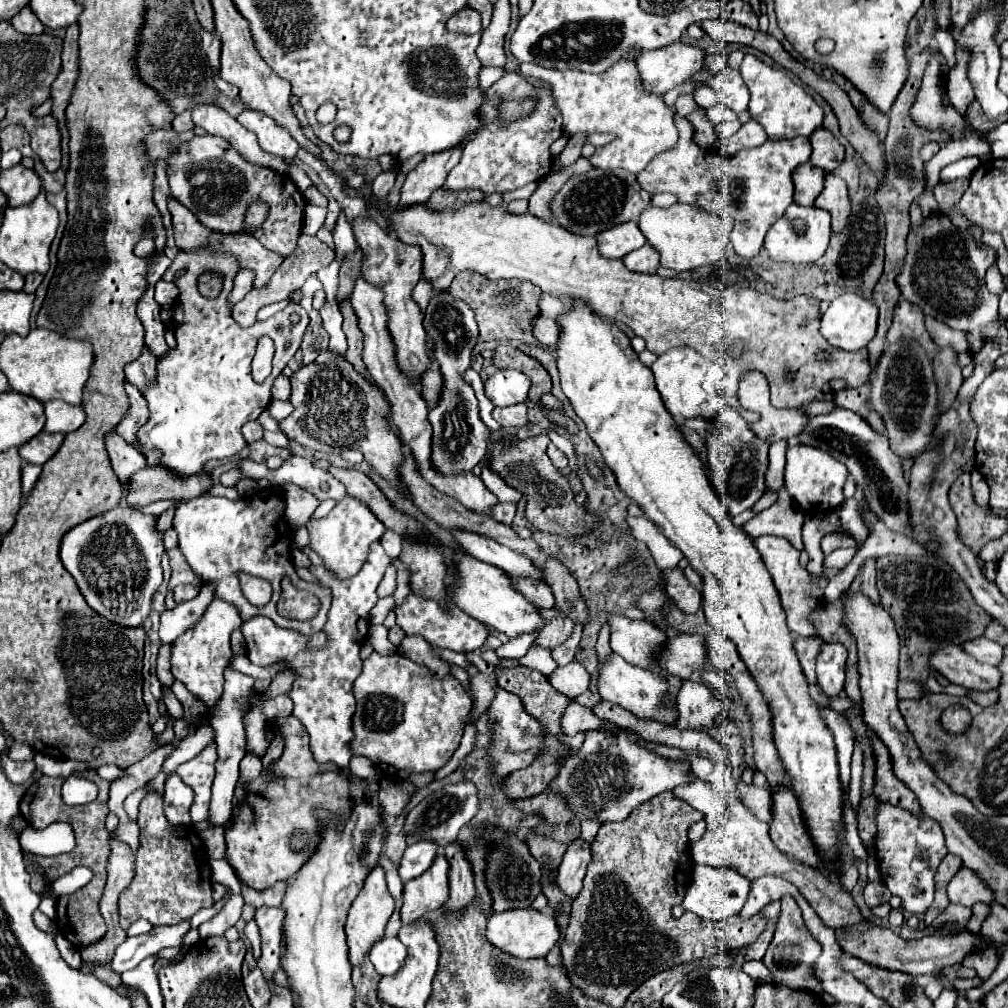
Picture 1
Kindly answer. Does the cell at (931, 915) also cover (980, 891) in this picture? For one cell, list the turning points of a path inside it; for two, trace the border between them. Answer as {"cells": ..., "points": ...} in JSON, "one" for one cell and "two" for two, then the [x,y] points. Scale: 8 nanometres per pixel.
{"cells":"two","points":[[950,904],[947,895],[948,884],[951,882],[951,879],[955,876],[955,873],[957,873],[957,871],[960,869],[961,865]]}

